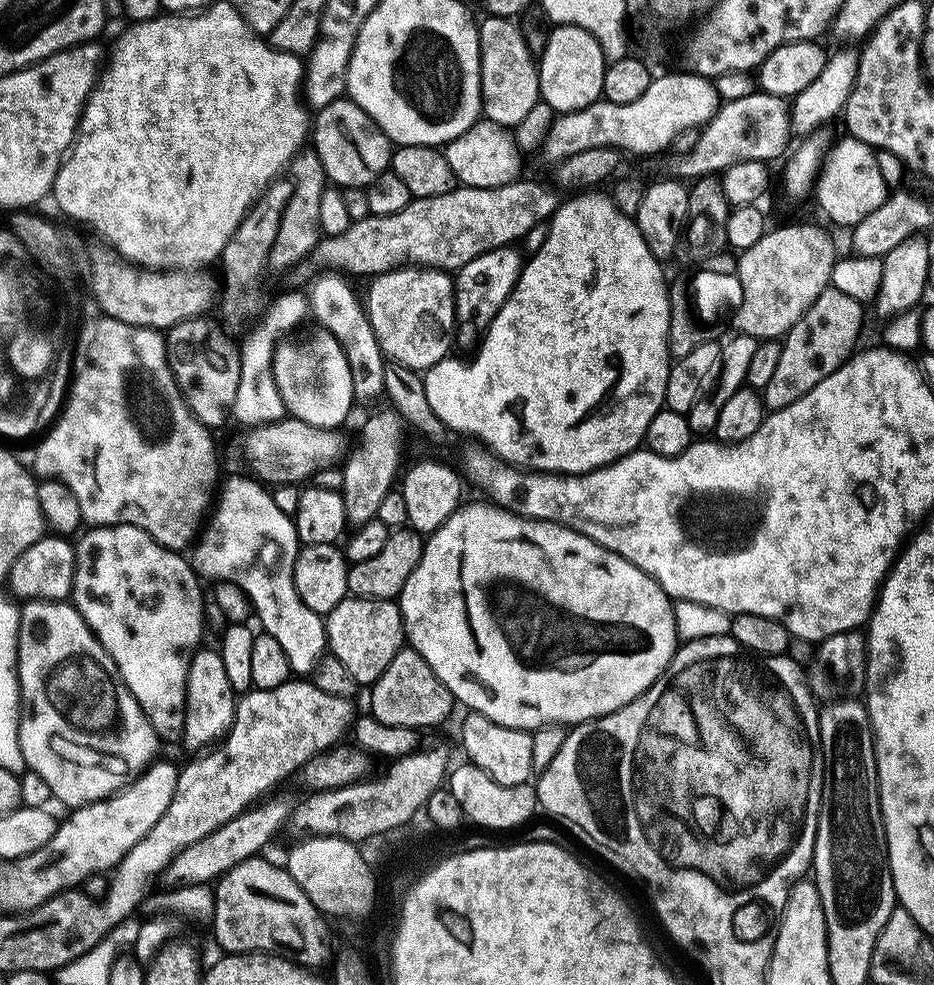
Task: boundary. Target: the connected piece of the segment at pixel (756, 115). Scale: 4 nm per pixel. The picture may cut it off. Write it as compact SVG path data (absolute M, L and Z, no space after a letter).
M758 90L750 94L750 98L721 103L715 116L703 125L694 150L679 161L679 175L695 178L720 174L731 164L743 160L773 162L780 155L785 155L784 147L788 144L788 135L791 137L793 132L790 104L785 97L770 96L767 92Z

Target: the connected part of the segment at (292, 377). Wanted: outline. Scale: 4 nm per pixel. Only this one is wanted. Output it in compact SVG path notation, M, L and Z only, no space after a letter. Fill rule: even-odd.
M324 327L308 332L301 340L284 338L275 345L272 354L274 382L280 391L285 409L295 419L319 428L339 429L340 423L354 408L350 366L342 346Z

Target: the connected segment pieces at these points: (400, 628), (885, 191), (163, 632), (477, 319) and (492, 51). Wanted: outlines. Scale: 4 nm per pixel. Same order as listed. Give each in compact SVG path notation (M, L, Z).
M346 598L326 616L326 648L346 666L357 685L371 686L390 666L394 654L405 647L404 619L396 600Z
M845 138L840 146L831 151L827 157L814 197L820 203L820 208L836 224L854 226L866 218L866 214L874 214L888 199L890 187L883 180L882 170L879 169L877 153L871 144L863 144L861 140Z
M105 524L87 530L74 544L76 569L72 575L71 603L116 663L120 679L134 694L152 727L160 734L179 733L184 726L188 661L201 643L200 635L206 632L206 598L200 593L201 581L179 551L162 546L138 526Z
M509 246L478 254L478 258L466 262L466 266L462 266L455 273L456 330L454 344L457 349L468 350L468 340L479 345L484 338L484 333L492 324L492 320L508 301L508 296L514 290L522 267L522 256L520 260L519 254L514 249L515 247Z
M487 15L486 19L479 23L479 44L480 44L480 103L482 112L487 119L494 121L501 126L513 126L520 124L532 111L540 100L540 73L537 61L534 59L534 52L528 49L520 28L516 25L515 19Z

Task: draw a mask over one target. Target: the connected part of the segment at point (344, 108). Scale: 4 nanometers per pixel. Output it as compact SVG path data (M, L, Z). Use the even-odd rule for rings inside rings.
M351 98L330 102L315 113L310 128L310 140L327 179L333 185L345 188L367 189L374 178L391 165L394 145L388 135L360 109Z

